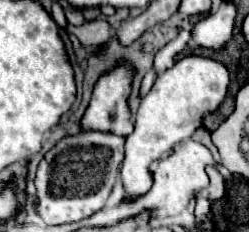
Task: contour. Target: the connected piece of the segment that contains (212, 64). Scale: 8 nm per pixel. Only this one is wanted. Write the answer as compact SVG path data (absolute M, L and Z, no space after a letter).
M185 57L171 69L157 75L149 95L141 101L135 115L135 129L125 141L125 161L121 165L121 185L127 201L145 195L151 185L151 163L163 159L181 139L191 137L201 125L203 115L213 113L227 95L229 71L225 65L207 57Z

